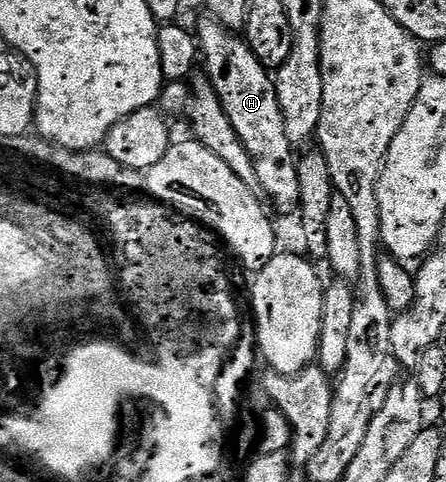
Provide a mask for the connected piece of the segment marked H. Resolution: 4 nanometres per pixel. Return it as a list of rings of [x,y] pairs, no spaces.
[[[206,20],[193,29],[199,43],[202,72],[213,83],[221,107],[225,107],[225,115],[229,115],[229,123],[233,123],[233,131],[237,131],[245,151],[249,151],[249,159],[253,159],[253,171],[257,171],[262,196],[267,196],[281,212],[294,214],[299,207],[299,167],[296,150],[289,143],[289,135],[285,135],[275,78],[236,30],[226,29],[217,20]]]

